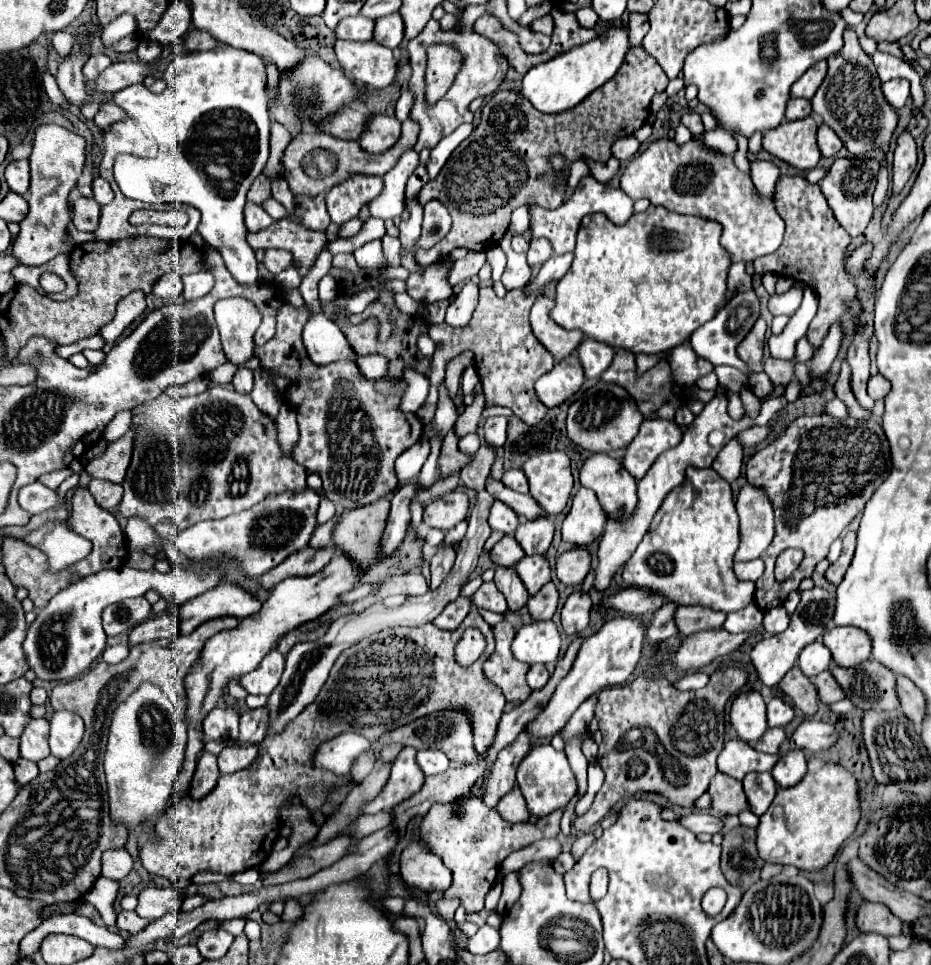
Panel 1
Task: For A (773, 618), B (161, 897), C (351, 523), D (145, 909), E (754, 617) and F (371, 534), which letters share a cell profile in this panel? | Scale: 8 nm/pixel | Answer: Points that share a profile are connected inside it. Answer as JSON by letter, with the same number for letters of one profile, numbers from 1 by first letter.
{"A":1,"B":2,"C":3,"D":2,"E":4,"F":3}

